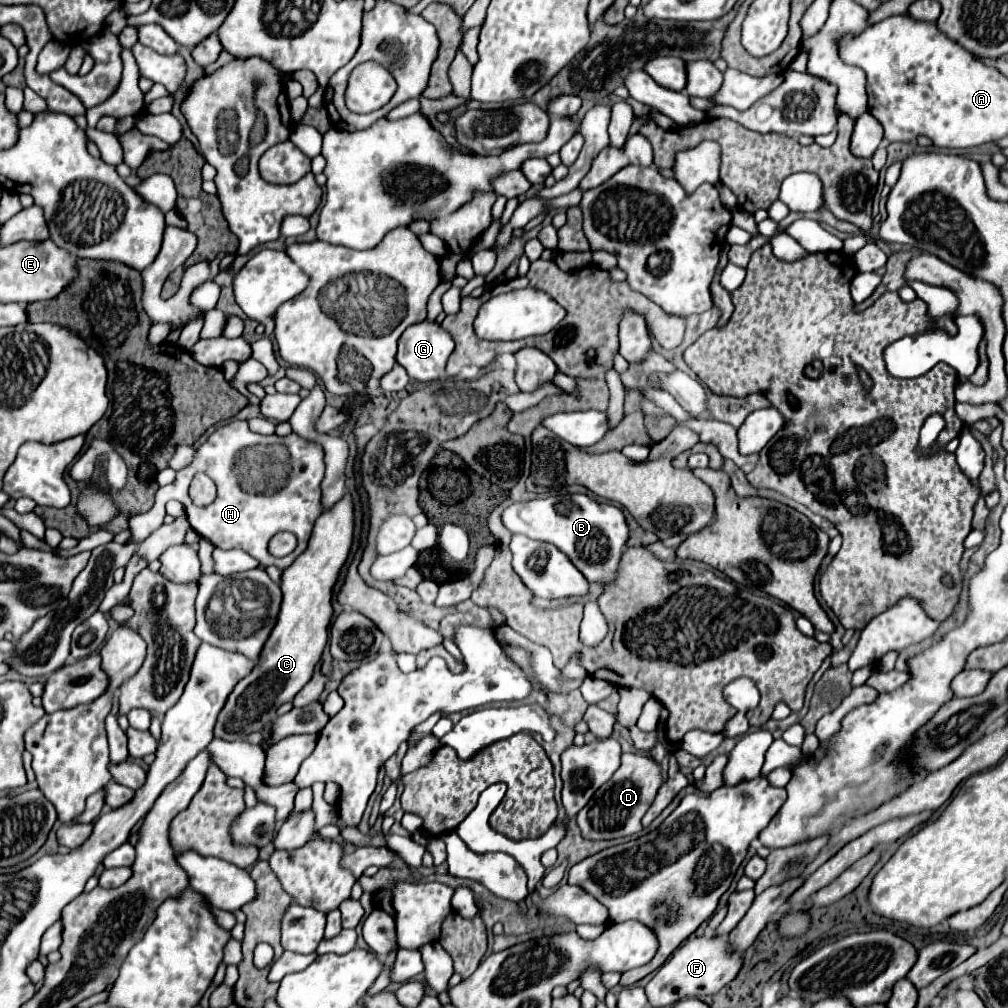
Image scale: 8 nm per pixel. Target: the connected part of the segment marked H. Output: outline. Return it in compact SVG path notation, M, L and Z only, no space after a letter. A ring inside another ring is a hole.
M234 419L232 423L226 423L224 427L216 429L206 439L206 443L202 443L196 449L196 457L192 465L178 471L176 481L172 485L158 489L154 507L150 511L130 519L130 529L132 529L130 541L142 543L152 531L156 531L162 525L166 515L164 513L166 501L180 499L180 503L186 507L190 527L198 535L210 539L220 549L242 549L254 559L258 559L262 567L276 565L282 571L300 553L304 553L314 521L324 511L322 489L320 489L322 477L324 477L322 457L324 453L316 443L308 443L294 433L288 437L278 437L278 435L262 437L258 433L252 433L246 421ZM198 471L206 473L216 483L216 489L218 489L216 499L208 507L196 507L192 505L188 497L192 475ZM288 479L290 479L290 491L282 491ZM278 531L290 531L298 539L296 551L292 551L290 555L282 559L272 557L268 553L268 541Z

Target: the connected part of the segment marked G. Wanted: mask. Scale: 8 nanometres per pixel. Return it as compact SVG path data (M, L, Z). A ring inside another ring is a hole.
M430 321L408 327L398 341L396 361L416 381L436 381L444 375L446 361L454 351L452 337Z

